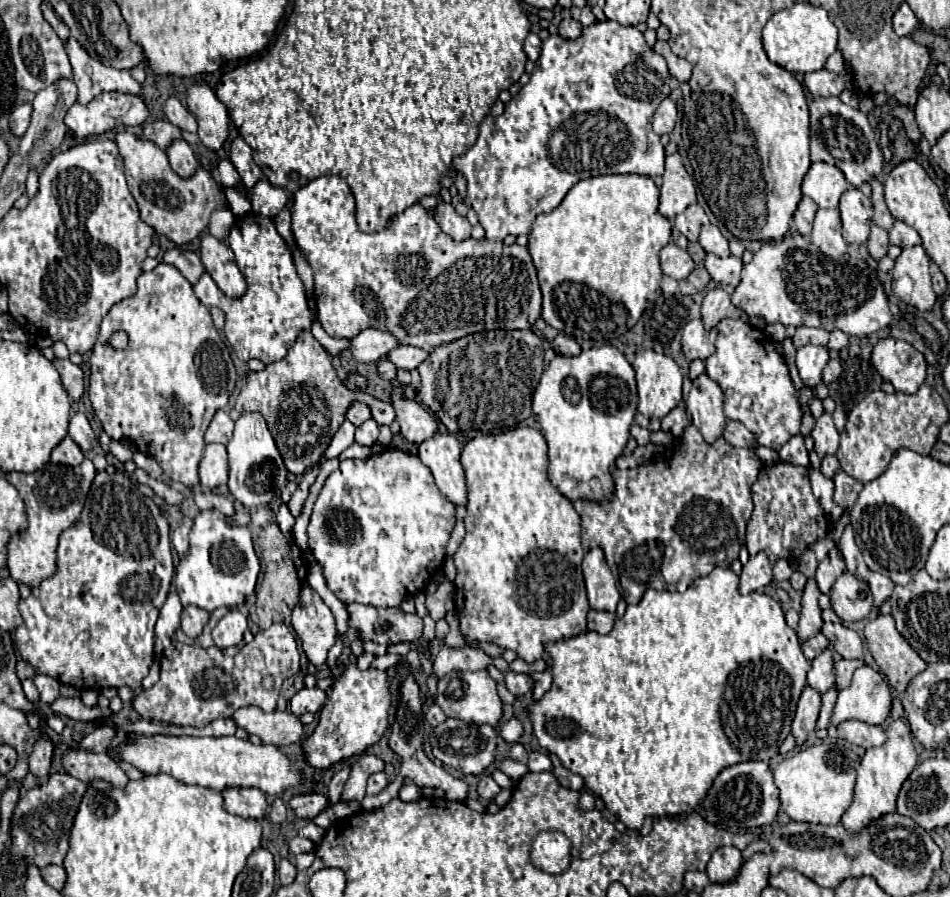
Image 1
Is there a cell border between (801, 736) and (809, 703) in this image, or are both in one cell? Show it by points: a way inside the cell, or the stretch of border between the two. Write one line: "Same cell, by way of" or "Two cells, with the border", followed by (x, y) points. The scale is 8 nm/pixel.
Same cell, by way of (798, 718)

